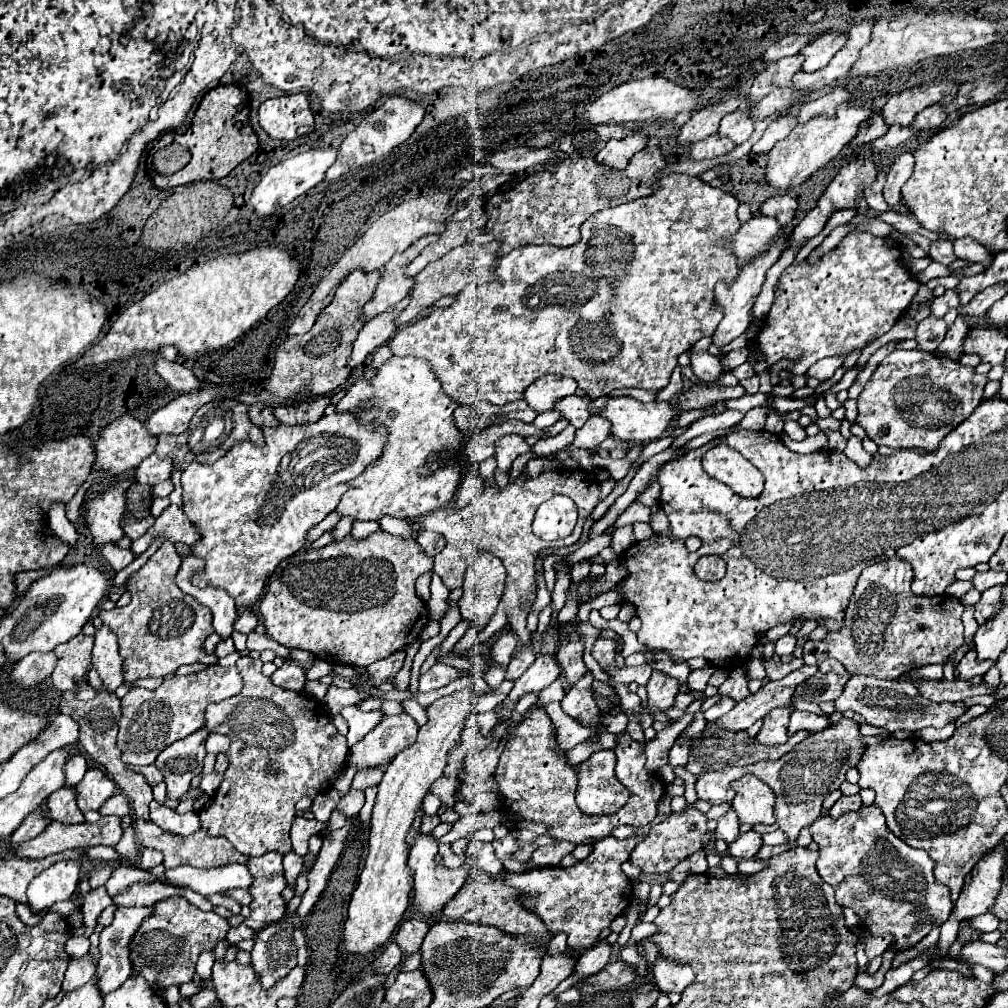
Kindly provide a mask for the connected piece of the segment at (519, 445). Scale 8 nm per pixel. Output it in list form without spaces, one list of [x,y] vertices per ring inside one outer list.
[[[503,436],[499,442],[497,442],[497,448],[495,448],[495,460],[497,460],[497,468],[501,472],[509,472],[513,460],[525,452],[529,452],[529,444],[525,442],[525,438],[521,436]]]

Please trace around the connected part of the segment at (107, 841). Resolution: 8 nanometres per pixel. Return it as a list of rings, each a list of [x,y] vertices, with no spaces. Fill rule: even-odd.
[[[103,816],[95,824],[59,824],[53,820],[51,826],[41,832],[35,840],[23,844],[21,848],[13,848],[11,852],[23,858],[45,858],[49,854],[57,854],[69,848],[91,848],[97,844],[115,846],[121,840],[121,818],[119,816]]]

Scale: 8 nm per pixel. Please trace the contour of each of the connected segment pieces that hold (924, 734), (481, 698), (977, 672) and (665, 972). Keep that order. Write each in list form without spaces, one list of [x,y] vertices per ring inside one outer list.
[[[949,722],[949,724],[945,724],[943,728],[933,728],[933,726],[923,728],[923,730],[917,732],[917,736],[919,736],[921,740],[935,742],[935,740],[947,740],[947,738],[953,734],[953,730],[955,730],[955,722]]]
[[[503,680],[503,684],[495,692],[491,692],[491,694],[479,694],[475,698],[475,710],[477,712],[489,712],[489,710],[493,710],[511,692],[511,688],[513,688],[513,682],[511,680]]]
[[[969,650],[957,664],[957,674],[955,674],[955,680],[969,680],[973,676],[983,676],[989,668],[993,668],[995,662],[977,662],[975,660],[975,652]]]
[[[659,956],[653,968],[655,984],[661,992],[683,992],[691,984],[691,970],[689,966],[679,966],[677,962],[669,962]]]

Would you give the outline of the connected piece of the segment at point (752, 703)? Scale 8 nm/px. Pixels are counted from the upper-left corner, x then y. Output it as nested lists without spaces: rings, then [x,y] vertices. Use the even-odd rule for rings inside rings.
[[[803,666],[779,682],[767,682],[759,692],[737,702],[731,712],[721,716],[713,724],[717,724],[717,728],[747,730],[753,722],[761,720],[765,712],[771,712],[773,708],[779,708],[779,706],[791,706],[795,686],[817,672],[819,672],[817,666]]]

